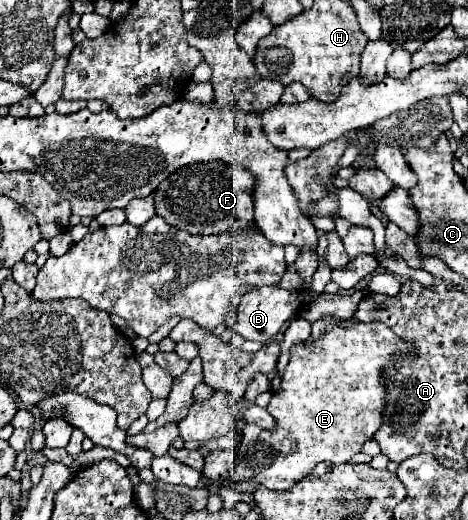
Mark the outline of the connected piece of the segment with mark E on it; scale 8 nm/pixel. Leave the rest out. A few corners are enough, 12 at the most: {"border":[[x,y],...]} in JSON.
{"border":[[382,322],[292,346],[232,478],[288,490],[350,462],[384,422],[388,368],[416,346]]}

